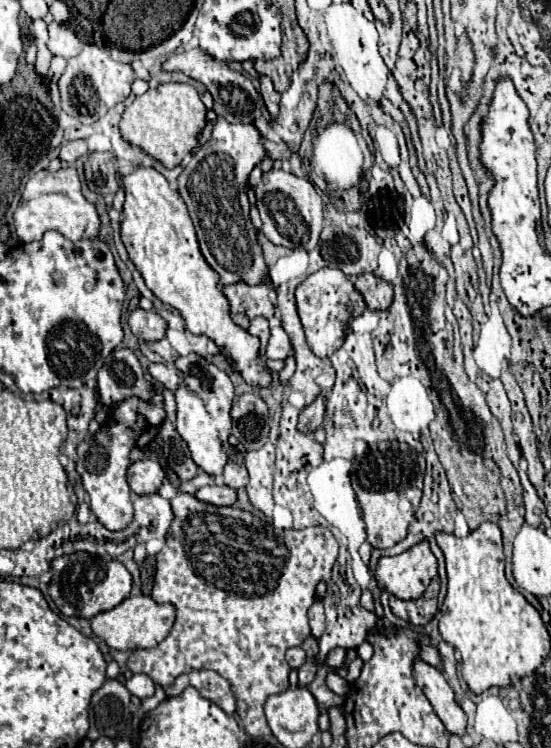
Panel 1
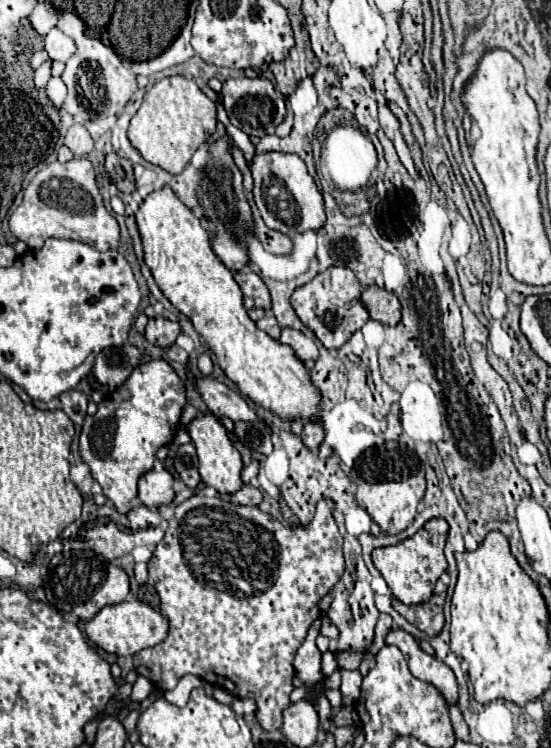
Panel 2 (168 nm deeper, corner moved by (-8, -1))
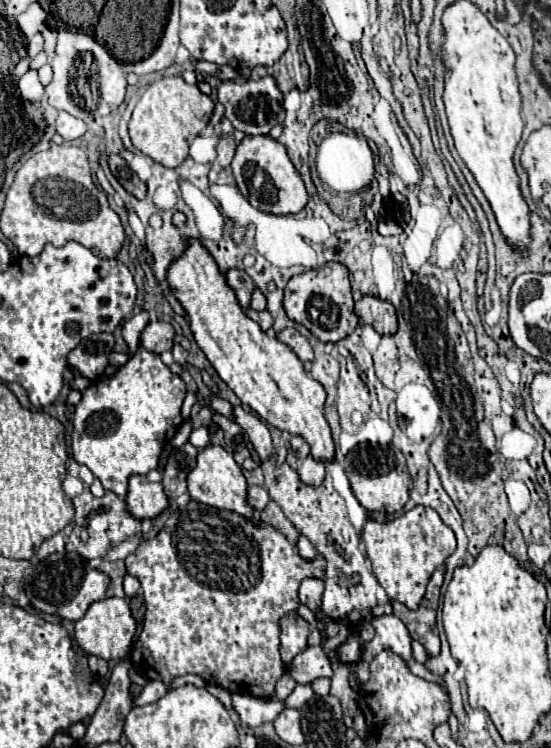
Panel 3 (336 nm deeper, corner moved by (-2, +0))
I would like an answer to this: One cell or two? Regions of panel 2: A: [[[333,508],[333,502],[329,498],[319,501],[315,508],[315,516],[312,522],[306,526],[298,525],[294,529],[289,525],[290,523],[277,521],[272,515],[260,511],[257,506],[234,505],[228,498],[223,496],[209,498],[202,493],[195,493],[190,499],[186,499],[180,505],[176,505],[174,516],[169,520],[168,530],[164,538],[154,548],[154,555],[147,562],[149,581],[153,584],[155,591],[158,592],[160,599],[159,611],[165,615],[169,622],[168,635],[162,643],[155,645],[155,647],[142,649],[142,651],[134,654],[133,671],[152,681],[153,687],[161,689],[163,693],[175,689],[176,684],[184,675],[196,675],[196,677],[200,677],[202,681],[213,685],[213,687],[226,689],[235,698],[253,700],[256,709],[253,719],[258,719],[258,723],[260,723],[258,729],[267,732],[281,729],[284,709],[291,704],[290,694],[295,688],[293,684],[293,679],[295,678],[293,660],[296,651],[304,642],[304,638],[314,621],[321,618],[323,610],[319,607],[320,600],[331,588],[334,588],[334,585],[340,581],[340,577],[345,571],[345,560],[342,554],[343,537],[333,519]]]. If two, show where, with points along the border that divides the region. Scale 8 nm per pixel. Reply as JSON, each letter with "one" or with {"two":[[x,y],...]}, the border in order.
{"A":"one"}

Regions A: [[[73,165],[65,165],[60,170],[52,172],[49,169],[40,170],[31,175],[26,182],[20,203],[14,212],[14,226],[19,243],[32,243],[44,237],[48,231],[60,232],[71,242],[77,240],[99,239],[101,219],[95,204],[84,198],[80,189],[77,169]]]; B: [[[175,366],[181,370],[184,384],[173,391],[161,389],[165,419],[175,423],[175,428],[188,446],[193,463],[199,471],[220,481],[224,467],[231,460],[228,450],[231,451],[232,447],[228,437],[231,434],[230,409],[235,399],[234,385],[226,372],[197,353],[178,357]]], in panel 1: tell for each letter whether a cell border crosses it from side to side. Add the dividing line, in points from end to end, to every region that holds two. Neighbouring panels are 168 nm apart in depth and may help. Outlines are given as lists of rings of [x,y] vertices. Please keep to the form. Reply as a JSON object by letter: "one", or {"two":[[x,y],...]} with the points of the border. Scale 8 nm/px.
{"A":"one","B":{"two":[[173,391],[176,405],[175,422]]}}

